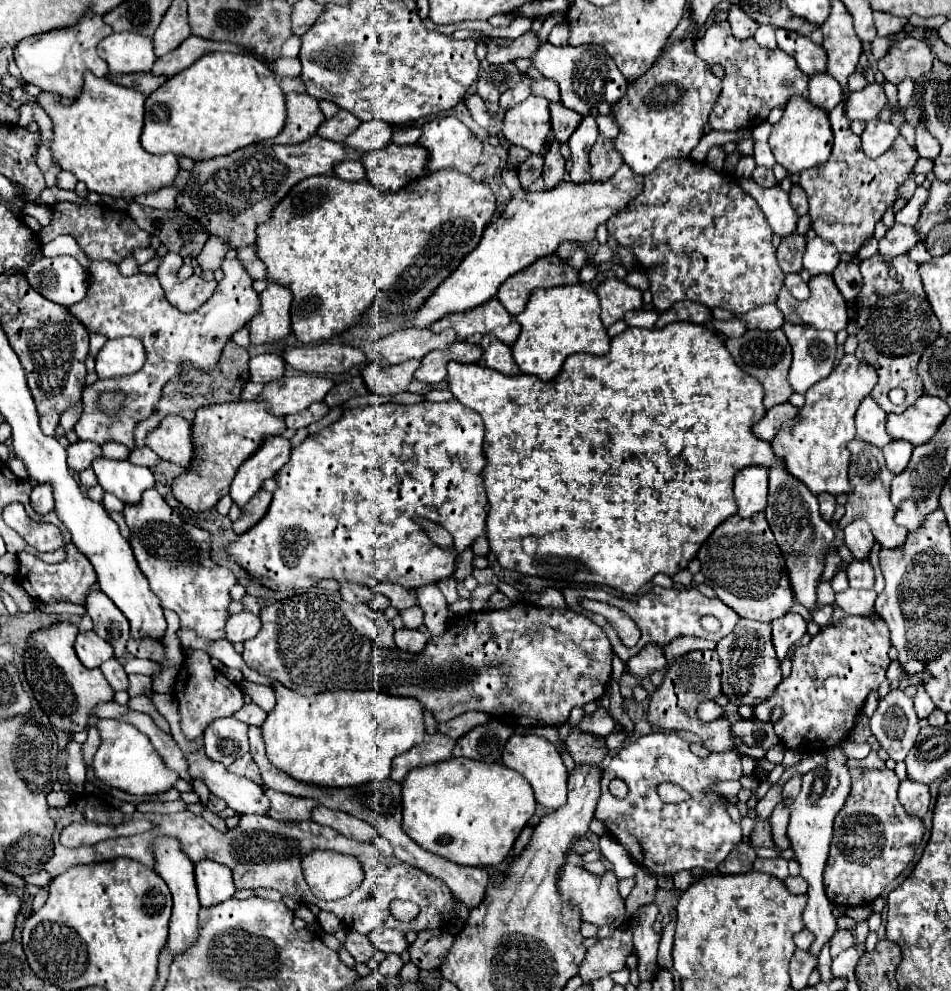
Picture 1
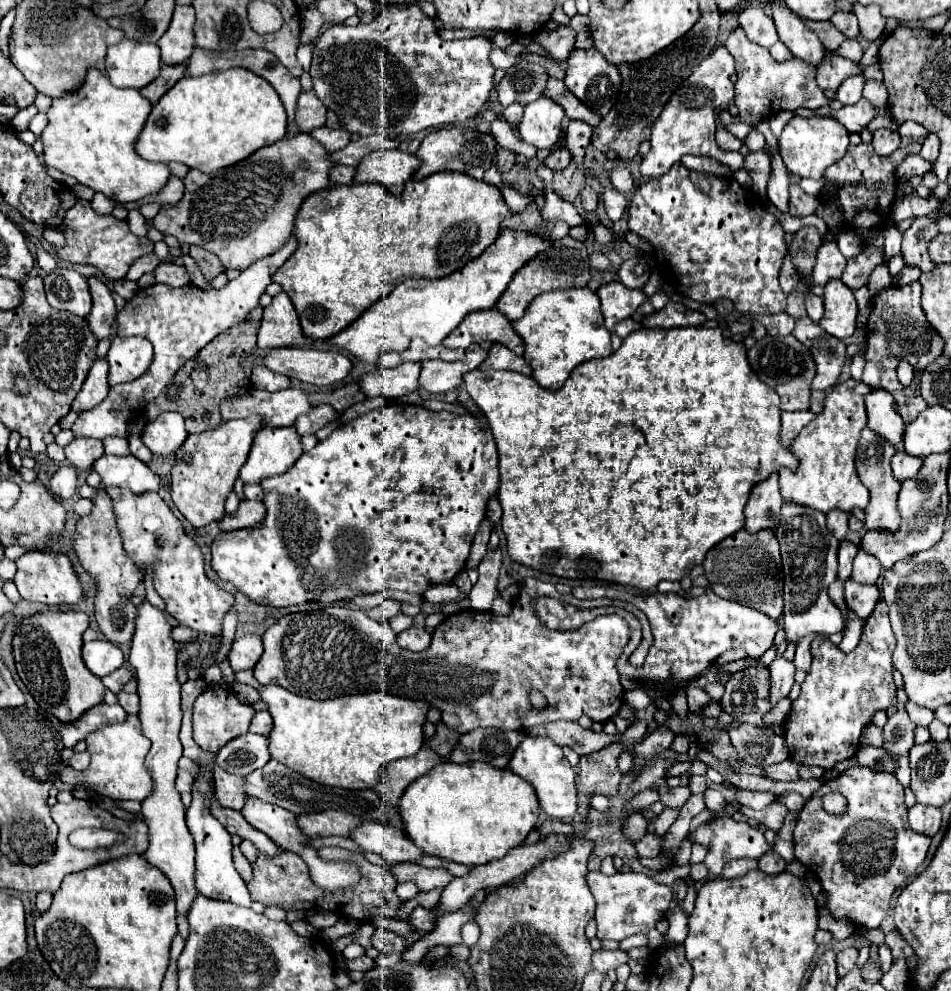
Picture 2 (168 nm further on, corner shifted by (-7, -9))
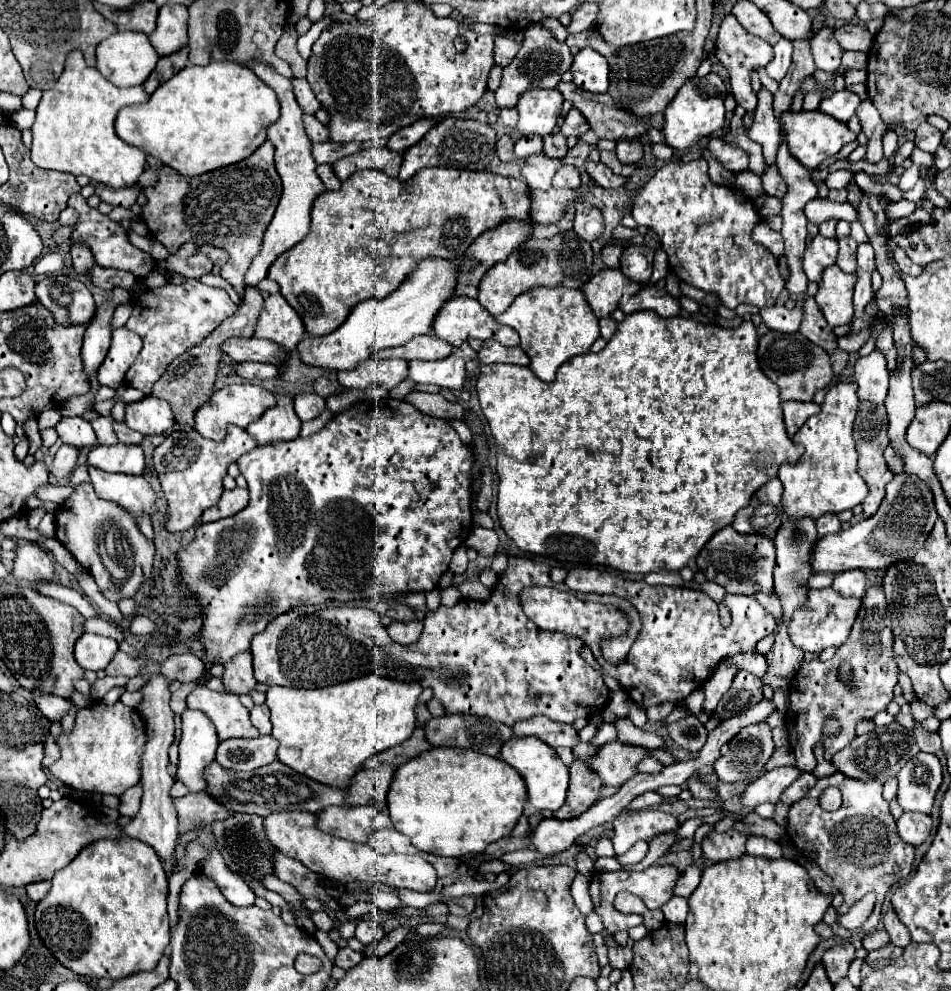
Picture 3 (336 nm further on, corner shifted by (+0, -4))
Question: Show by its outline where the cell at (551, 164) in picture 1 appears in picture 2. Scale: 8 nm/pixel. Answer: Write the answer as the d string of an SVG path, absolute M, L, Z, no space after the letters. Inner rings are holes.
M566 148L562 150L554 150L546 160L544 160L544 166L548 166L552 172L562 172L568 164L570 164L570 152Z

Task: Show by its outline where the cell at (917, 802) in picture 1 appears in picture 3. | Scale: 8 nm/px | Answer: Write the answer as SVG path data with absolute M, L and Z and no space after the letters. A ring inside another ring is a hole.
M903 813L897 821L899 837L909 845L921 845L931 831L931 817L925 813Z

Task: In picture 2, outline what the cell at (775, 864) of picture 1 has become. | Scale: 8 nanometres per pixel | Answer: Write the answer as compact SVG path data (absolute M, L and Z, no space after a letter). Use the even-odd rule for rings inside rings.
M770 850L768 854L764 854L758 860L758 864L760 864L760 870L766 872L766 874L780 874L780 872L786 870L786 862L774 850Z

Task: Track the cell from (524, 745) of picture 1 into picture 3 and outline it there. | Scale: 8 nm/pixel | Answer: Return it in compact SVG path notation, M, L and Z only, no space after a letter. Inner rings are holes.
M511 737L501 749L501 759L521 773L527 785L529 803L537 811L545 811L545 809L557 811L565 803L565 793L569 785L569 769L559 761L555 749L549 749L549 745L545 745L537 737Z

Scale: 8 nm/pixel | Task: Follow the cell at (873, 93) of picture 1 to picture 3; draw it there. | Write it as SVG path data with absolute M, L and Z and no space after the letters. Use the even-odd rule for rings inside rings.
M843 89L843 91L835 91L831 97L823 99L821 105L819 105L819 111L823 111L823 113L847 123L853 117L853 113L859 107L859 103L861 103L861 99L855 93Z

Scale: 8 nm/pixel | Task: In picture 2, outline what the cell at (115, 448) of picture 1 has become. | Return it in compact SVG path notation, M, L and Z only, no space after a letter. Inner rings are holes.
M106 438L102 440L104 442L104 450L106 454L112 454L112 456L128 456L130 450L128 450L128 440L126 438Z

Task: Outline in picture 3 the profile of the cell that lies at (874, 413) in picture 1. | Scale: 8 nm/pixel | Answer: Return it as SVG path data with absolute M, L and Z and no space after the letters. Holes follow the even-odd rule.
M875 349L867 357L859 357L855 363L855 381L859 385L859 399L883 403L889 387L889 369L885 355Z

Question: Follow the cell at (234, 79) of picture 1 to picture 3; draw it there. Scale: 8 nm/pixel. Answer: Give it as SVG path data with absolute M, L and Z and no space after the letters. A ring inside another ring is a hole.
M209 63L205 67L187 65L173 79L157 87L147 103L123 107L115 119L115 133L129 145L157 157L163 165L197 177L233 163L239 163L253 155L267 139L265 131L279 119L279 101L275 91L265 85L251 69L237 63Z

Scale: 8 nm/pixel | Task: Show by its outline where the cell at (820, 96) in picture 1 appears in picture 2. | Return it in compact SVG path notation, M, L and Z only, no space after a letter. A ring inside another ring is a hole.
M826 54L824 62L816 68L816 82L822 90L836 92L846 78L856 76L856 74L864 74L864 66L860 62Z

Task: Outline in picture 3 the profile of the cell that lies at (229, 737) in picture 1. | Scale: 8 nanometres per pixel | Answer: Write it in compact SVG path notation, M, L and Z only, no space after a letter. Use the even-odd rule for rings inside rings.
M271 735L259 739L227 739L217 747L217 761L233 771L253 771L275 759L277 741Z

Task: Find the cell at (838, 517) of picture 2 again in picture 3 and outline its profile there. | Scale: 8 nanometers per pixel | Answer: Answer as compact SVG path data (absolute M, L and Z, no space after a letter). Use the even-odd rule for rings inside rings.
M825 513L823 517L819 517L819 519L815 521L815 525L817 525L819 537L825 537L825 535L829 535L829 533L841 531L841 521L839 521L839 517L833 515L833 513Z

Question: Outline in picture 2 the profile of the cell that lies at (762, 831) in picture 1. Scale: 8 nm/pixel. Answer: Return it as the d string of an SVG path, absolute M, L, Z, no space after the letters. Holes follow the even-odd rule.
M772 802L770 806L766 806L764 810L750 810L750 808L742 808L742 814L746 818L752 818L754 822L758 822L762 828L768 828L772 832L778 832L782 828L782 820L786 816L786 806L782 806L780 802Z

